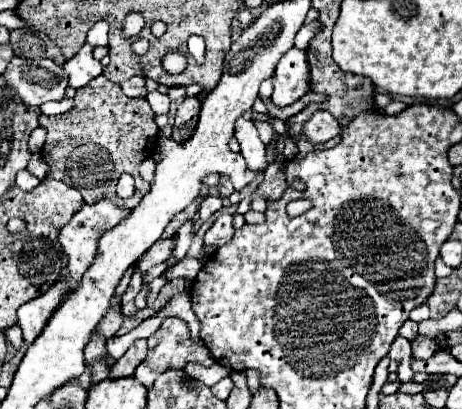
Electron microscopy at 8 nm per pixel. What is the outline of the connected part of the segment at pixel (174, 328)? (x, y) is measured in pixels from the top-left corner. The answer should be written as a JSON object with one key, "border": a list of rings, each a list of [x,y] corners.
{"border":[[[168,318],[160,330],[156,334],[152,334],[148,338],[148,356],[144,358],[144,362],[136,368],[134,372],[134,378],[140,380],[146,388],[150,388],[156,380],[156,376],[160,376],[162,372],[170,370],[170,368],[184,368],[188,362],[198,362],[198,364],[204,364],[204,366],[212,366],[214,364],[214,358],[210,356],[208,348],[202,344],[202,342],[194,342],[192,336],[190,336],[190,328],[184,320],[180,318]]]}

